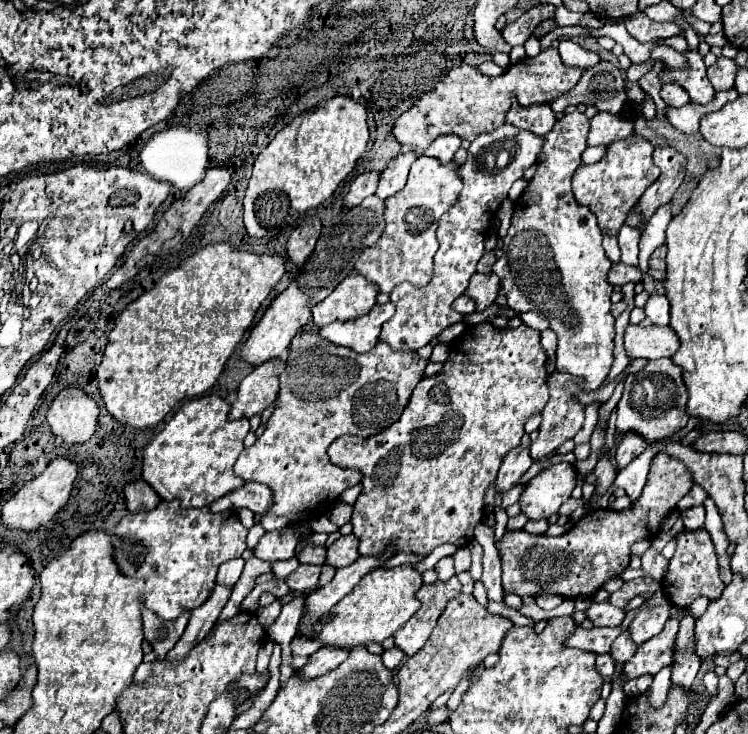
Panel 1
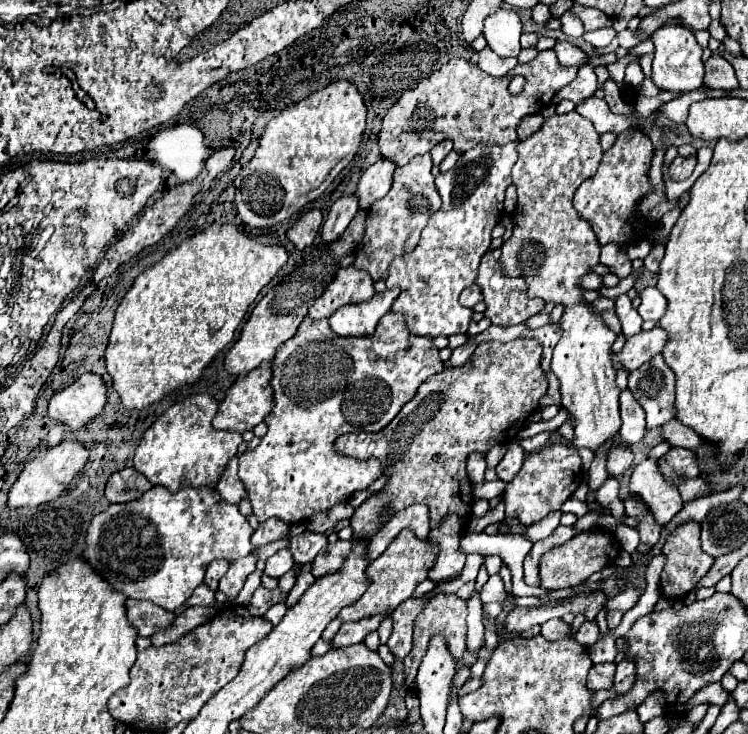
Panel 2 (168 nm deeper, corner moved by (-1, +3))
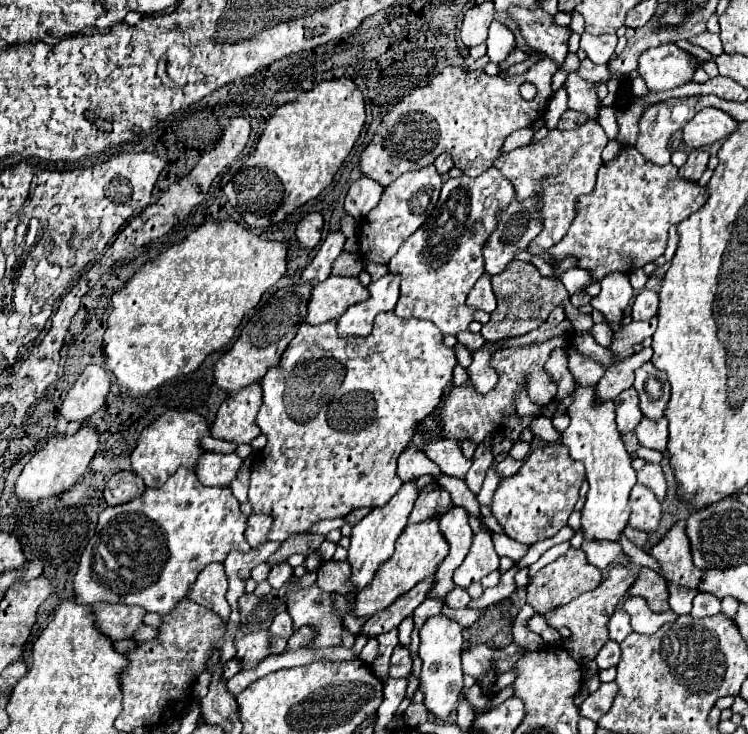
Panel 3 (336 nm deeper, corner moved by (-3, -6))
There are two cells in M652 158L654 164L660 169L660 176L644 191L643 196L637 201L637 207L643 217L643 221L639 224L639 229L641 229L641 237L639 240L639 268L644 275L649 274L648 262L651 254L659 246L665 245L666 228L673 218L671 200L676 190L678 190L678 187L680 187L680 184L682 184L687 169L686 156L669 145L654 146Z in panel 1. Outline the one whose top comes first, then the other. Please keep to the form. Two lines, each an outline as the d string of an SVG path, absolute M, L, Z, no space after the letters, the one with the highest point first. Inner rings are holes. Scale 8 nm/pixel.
M669 145L654 146L652 158L660 169L660 176L637 201L637 207L643 217L639 229L646 227L646 222L652 217L656 208L671 202L684 180L687 169L686 156Z
M671 202L656 208L652 217L646 222L646 227L641 229L639 240L639 268L642 274L648 275L648 262L654 250L665 245L666 228L673 218Z

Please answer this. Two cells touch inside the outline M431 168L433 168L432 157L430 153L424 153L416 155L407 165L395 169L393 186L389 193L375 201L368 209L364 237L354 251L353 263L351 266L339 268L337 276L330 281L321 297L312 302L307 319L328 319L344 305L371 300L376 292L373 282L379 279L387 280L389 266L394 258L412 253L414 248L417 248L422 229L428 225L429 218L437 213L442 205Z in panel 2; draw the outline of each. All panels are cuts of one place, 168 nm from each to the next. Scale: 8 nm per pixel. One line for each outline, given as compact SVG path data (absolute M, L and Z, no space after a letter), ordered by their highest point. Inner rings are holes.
M430 153L416 155L407 165L395 169L393 186L385 197L369 207L366 227L361 243L354 251L353 267L370 272L373 281L387 280L389 266L394 258L412 253L420 241L422 229L429 223L429 218L437 213L442 205L431 171L433 161Z
M347 266L339 268L337 276L322 293L312 302L308 309L307 319L328 319L337 309L344 305L364 303L375 295L373 278L370 272Z

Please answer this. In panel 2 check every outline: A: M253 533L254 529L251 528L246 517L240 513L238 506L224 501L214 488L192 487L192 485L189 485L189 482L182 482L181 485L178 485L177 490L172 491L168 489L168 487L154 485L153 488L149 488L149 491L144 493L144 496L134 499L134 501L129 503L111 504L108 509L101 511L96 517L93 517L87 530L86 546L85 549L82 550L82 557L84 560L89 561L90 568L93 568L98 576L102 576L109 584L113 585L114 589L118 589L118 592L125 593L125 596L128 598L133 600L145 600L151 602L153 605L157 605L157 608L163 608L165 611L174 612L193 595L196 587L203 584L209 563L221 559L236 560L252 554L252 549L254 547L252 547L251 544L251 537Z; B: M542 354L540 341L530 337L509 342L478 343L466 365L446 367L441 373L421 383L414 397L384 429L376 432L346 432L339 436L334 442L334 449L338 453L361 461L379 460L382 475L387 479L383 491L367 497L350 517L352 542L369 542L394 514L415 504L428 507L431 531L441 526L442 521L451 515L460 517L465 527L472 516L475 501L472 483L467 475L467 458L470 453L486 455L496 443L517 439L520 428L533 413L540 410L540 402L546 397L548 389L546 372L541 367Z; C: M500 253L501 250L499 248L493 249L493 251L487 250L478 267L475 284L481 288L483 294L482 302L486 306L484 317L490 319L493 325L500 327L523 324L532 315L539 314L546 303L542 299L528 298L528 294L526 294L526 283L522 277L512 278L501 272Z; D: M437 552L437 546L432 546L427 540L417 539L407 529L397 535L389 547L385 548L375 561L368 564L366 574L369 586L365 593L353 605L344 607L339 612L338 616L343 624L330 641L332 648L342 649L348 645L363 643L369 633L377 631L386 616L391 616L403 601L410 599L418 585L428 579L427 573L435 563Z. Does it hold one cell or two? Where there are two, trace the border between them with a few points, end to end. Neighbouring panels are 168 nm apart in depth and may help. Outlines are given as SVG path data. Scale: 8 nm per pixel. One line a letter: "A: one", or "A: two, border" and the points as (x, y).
A: one
B: one
C: one
D: two, border (385, 616), (382, 613), (374, 614), (362, 617), (356, 621), (343, 623)

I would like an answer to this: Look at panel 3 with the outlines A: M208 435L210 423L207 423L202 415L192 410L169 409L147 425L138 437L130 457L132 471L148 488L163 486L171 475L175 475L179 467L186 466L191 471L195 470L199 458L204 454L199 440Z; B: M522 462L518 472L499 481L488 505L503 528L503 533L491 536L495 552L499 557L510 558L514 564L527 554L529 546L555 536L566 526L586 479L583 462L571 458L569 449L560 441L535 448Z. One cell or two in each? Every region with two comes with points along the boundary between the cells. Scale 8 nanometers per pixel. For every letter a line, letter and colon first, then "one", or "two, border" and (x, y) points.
A: one
B: two, border (501, 533), (505, 533), (509, 537), (528, 546)

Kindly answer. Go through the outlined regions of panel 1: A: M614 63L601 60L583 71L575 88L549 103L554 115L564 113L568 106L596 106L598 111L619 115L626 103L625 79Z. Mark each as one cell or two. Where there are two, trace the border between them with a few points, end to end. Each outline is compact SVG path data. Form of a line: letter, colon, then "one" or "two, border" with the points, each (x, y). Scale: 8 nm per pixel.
A: one

